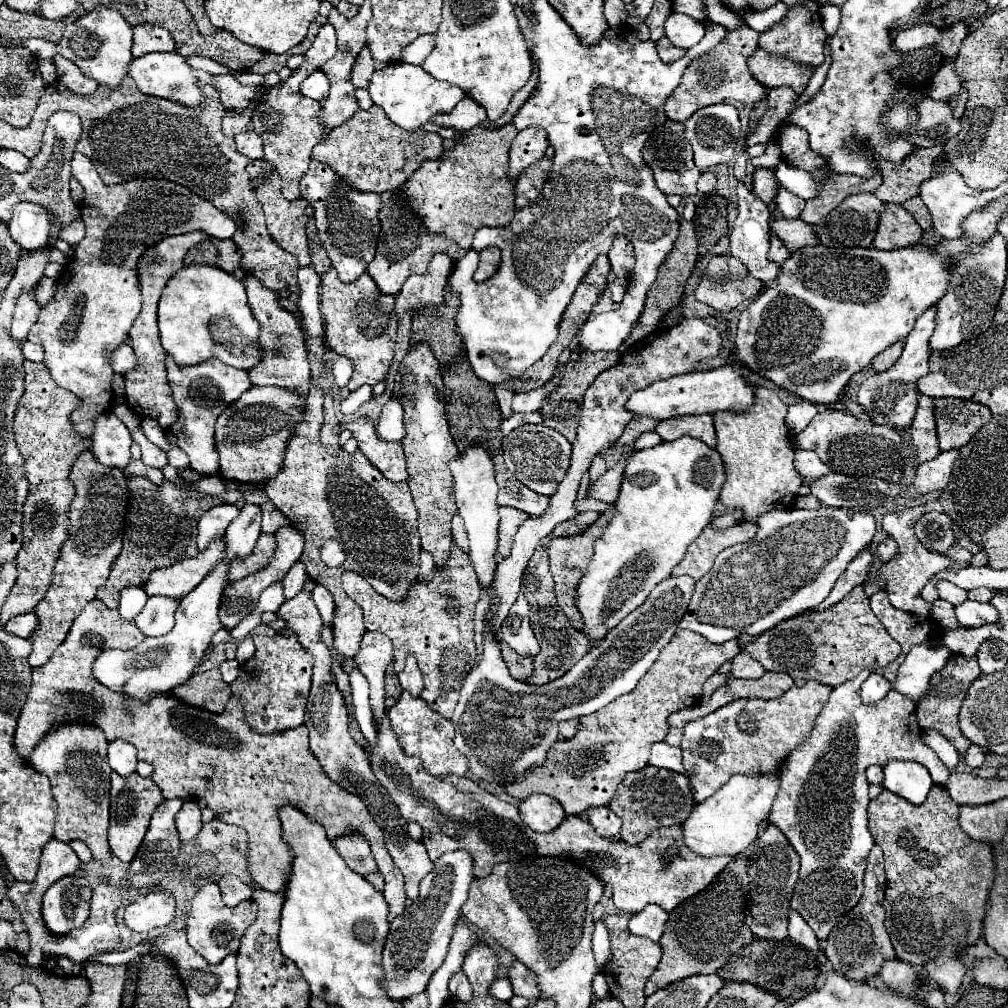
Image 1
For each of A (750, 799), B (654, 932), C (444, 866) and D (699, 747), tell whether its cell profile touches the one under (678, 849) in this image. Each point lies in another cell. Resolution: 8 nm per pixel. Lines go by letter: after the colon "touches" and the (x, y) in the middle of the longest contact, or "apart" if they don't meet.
A: touches (699, 853)
B: touches (651, 903)
C: touches (465, 852)
D: apart

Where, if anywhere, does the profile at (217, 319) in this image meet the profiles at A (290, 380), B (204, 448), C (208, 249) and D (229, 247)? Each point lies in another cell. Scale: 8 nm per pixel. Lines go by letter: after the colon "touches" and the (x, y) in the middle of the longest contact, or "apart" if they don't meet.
A: touches (256, 321)
B: touches (204, 361)
C: touches (200, 263)
D: touches (224, 270)

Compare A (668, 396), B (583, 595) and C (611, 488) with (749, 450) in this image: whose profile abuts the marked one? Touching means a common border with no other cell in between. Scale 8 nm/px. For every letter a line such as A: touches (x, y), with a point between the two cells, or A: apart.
A: touches (742, 410)
B: touches (723, 470)
C: apart

